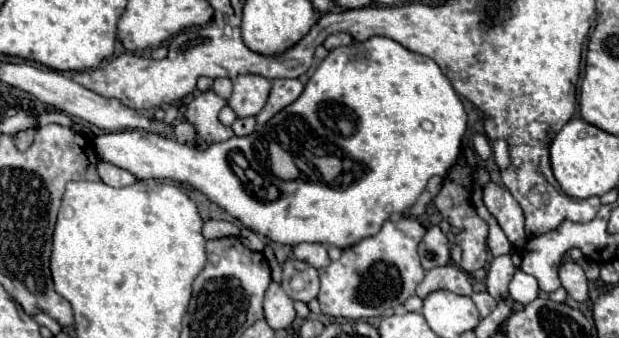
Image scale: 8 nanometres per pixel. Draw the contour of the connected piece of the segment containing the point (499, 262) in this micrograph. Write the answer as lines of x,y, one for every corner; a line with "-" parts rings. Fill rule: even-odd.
512,254
496,256
488,268
486,274
486,290
496,298
504,300
508,296
508,282
514,276
514,264
512,264

